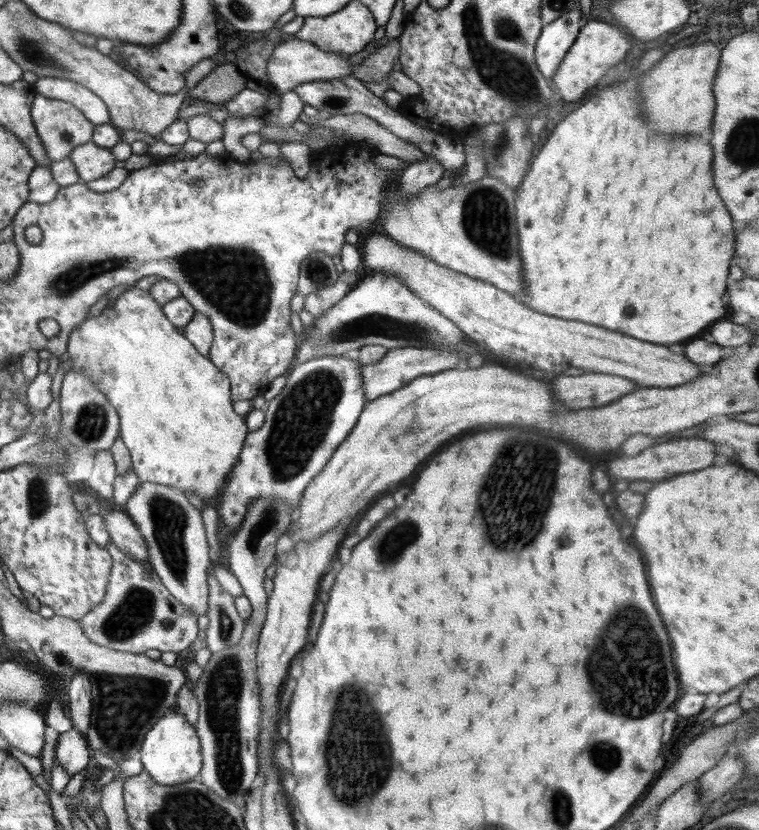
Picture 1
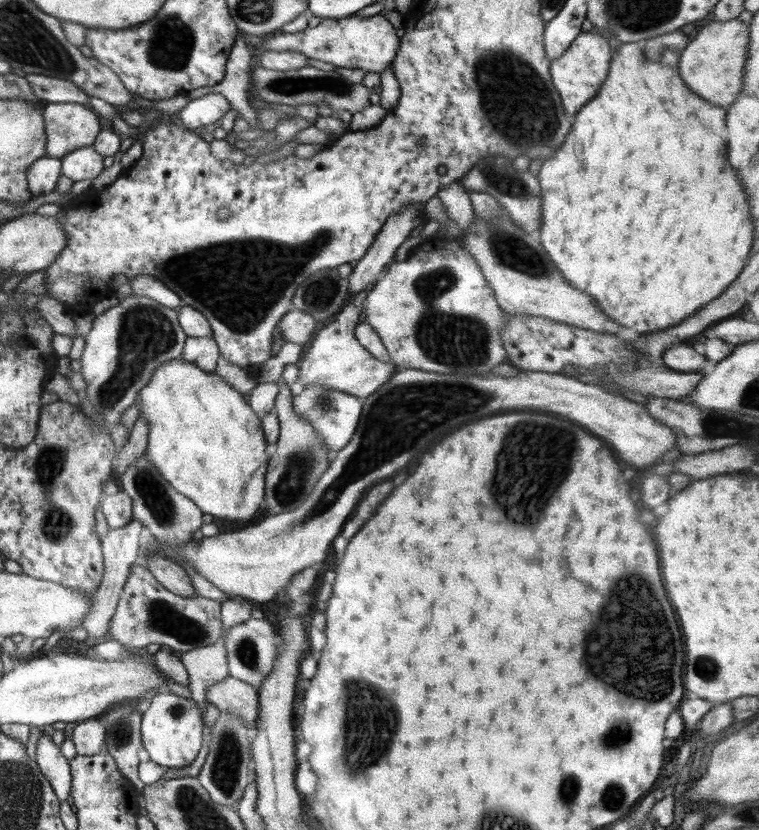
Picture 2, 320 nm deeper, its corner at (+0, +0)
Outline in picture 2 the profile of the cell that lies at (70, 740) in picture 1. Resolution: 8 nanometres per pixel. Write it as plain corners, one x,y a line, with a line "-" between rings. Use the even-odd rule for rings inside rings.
95,718
68,727
77,754
90,756
104,751
104,726

